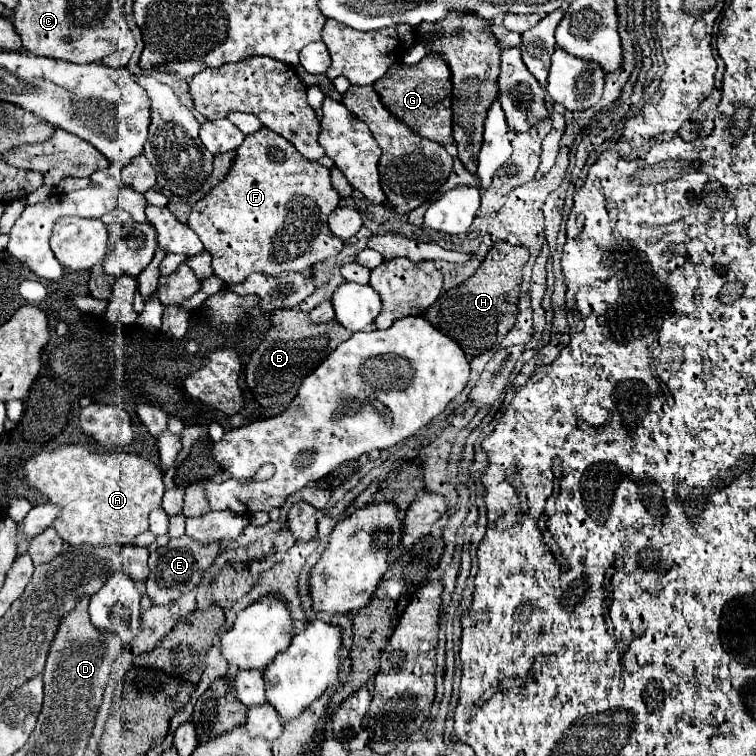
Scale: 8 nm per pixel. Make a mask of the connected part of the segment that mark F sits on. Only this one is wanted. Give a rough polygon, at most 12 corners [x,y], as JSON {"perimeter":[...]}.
{"perimeter":[[266,127],[188,227],[218,279],[342,251],[324,165]]}

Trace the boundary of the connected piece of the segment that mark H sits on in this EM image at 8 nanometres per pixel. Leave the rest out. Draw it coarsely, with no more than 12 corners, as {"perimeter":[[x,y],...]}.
{"perimeter":[[496,243],[424,319],[476,357],[518,317],[526,247]]}

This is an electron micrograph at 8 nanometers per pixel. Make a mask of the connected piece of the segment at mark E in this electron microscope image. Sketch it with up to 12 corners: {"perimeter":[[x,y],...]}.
{"perimeter":[[172,539],[150,553],[146,595],[166,605],[192,591],[222,545]]}

